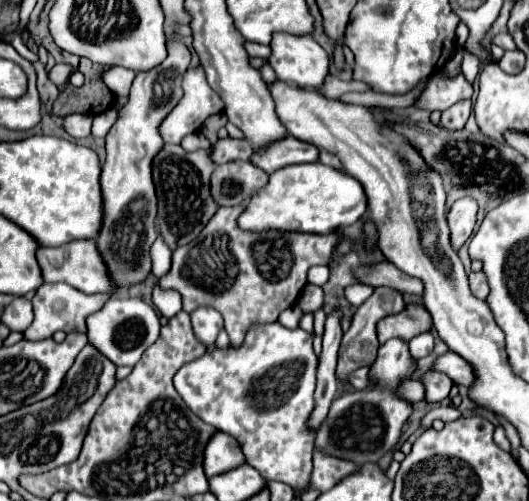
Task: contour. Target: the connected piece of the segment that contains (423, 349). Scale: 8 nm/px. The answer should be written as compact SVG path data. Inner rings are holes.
M429 332L419 334L419 336L411 338L411 342L409 342L409 352L415 360L427 356L431 350L433 350L433 336Z

